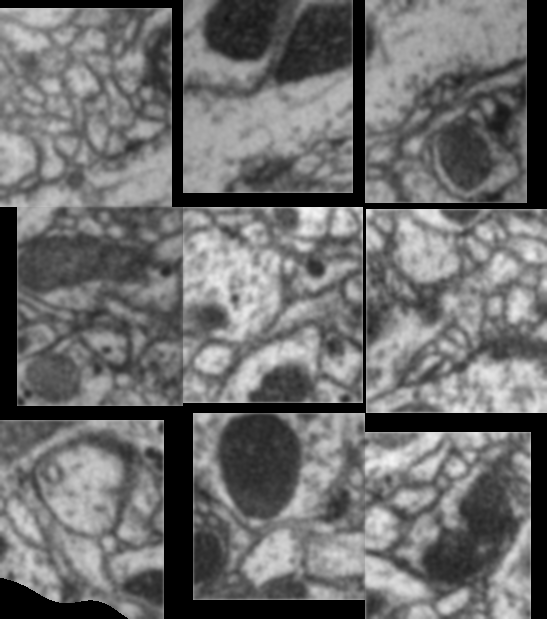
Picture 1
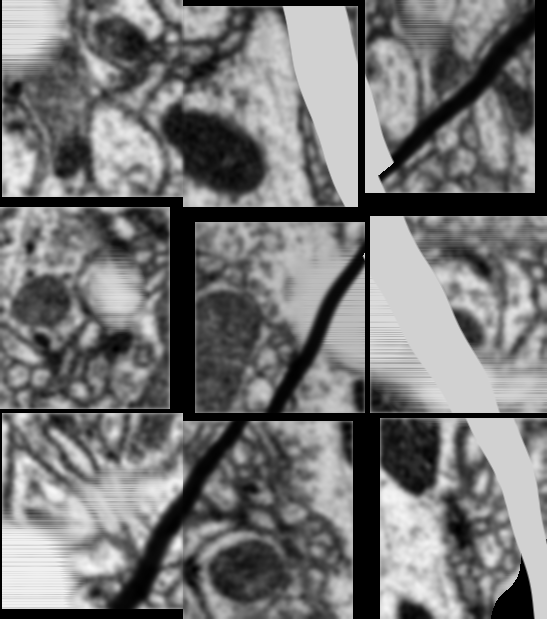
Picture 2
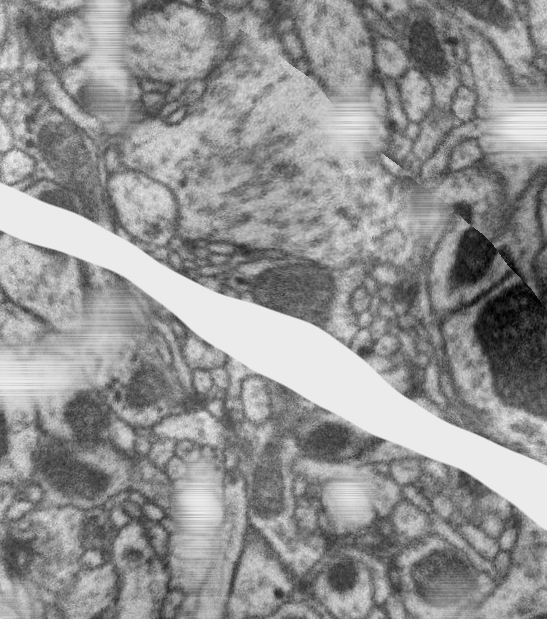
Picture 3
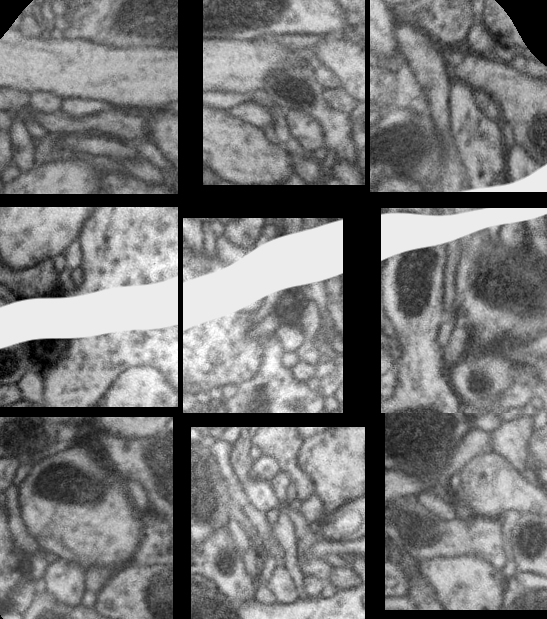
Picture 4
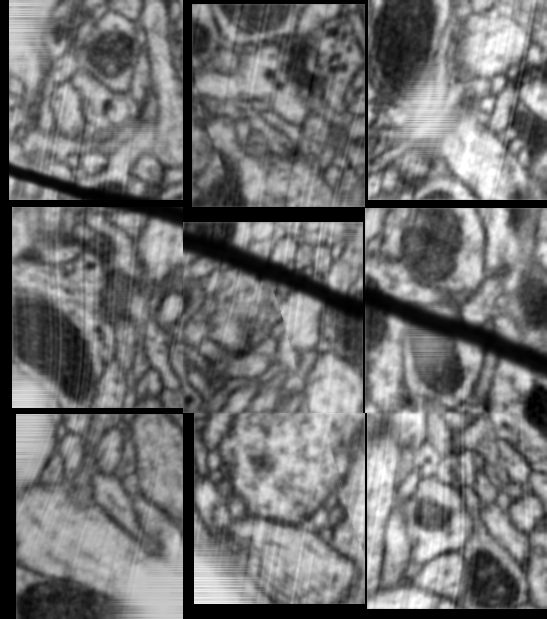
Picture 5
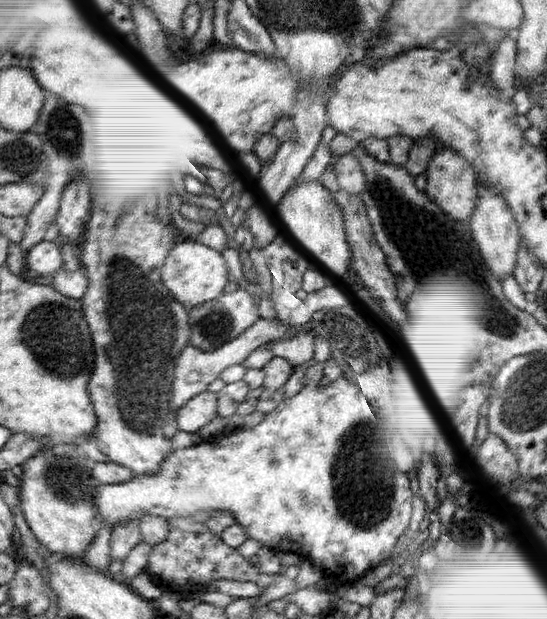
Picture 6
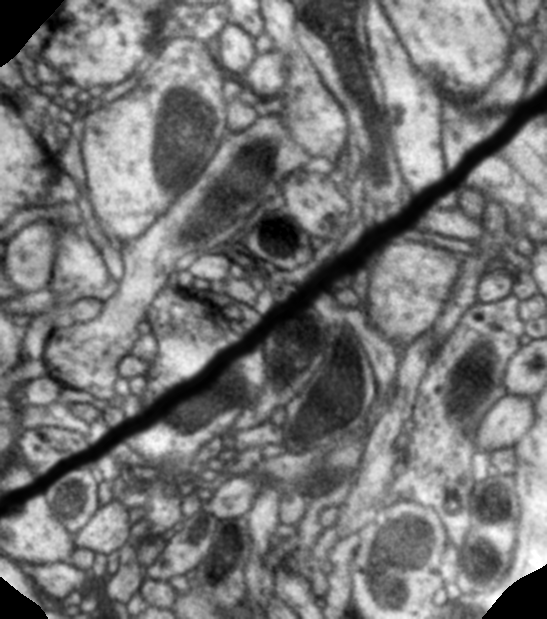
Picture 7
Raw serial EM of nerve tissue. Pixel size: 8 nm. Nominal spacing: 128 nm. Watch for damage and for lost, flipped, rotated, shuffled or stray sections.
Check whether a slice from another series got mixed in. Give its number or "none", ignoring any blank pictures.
none

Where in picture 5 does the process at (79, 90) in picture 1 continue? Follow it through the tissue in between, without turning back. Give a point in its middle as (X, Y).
(108, 450)

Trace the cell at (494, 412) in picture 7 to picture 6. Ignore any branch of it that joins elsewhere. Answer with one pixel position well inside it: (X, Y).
(497, 238)

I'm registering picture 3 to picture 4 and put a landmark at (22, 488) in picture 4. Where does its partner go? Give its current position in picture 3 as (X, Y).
(30, 188)

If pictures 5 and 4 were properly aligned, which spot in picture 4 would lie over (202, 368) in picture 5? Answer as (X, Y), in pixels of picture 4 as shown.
(264, 350)

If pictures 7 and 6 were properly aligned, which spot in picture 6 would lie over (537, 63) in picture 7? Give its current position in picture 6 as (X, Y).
(167, 28)

